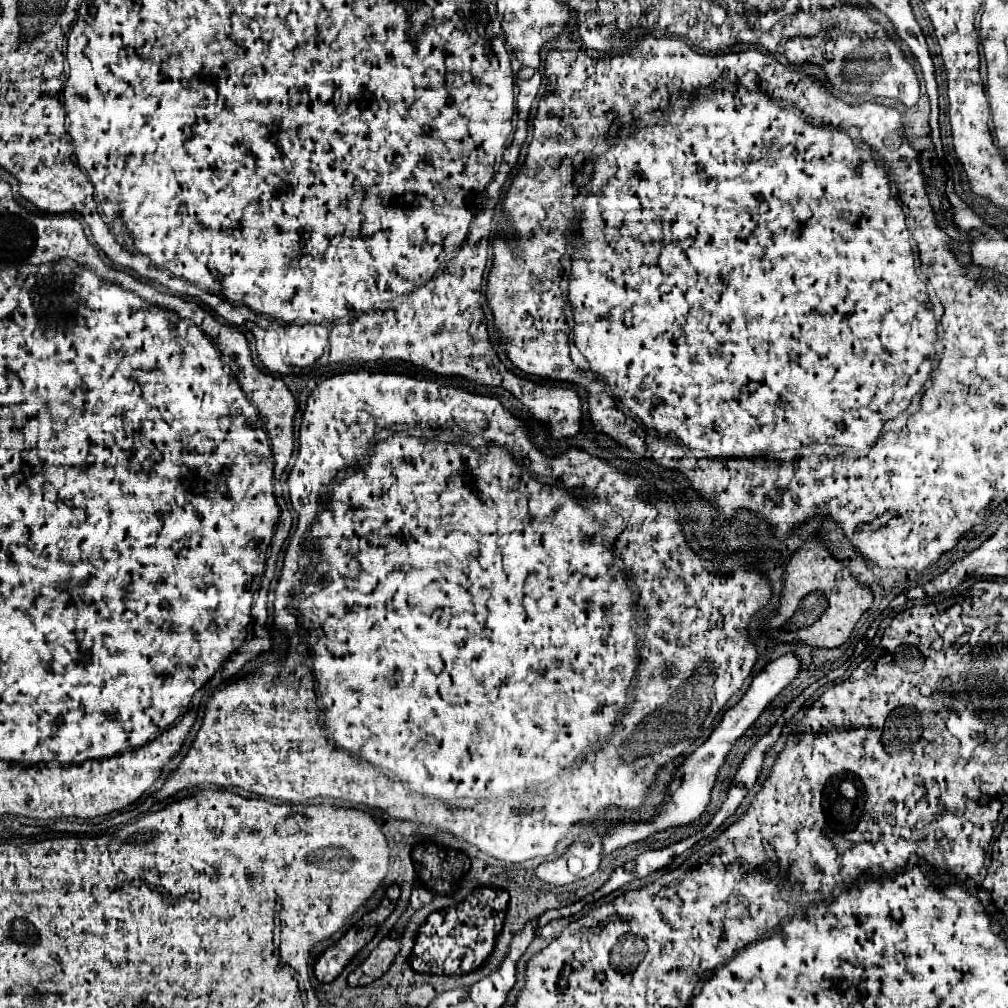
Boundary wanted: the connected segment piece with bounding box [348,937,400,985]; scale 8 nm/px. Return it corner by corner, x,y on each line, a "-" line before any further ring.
386,937
380,941
380,945
368,955
368,959
356,967
356,971
348,977
350,985
370,985
376,979
380,979
390,965
394,963
396,955
400,951
400,941

